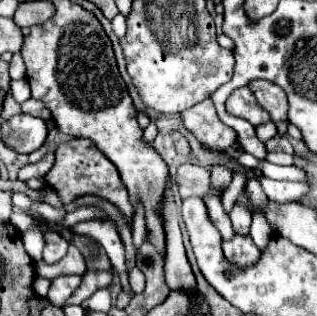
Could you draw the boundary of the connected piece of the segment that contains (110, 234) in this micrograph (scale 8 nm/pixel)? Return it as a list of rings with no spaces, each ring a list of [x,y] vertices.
[[[81,221],[77,225],[71,227],[71,231],[75,231],[77,235],[87,235],[91,239],[95,239],[97,243],[103,245],[103,249],[107,251],[113,269],[117,271],[123,289],[127,289],[127,293],[133,293],[127,281],[127,267],[125,267],[125,249],[123,243],[119,239],[119,233],[115,229],[115,225],[111,221]]]

